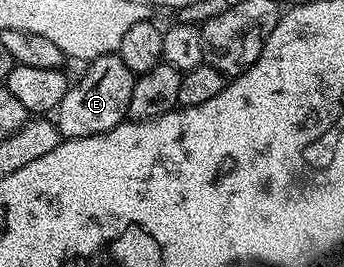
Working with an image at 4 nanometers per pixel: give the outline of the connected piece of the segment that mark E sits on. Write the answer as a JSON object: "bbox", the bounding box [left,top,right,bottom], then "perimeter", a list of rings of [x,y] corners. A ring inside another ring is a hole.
{"bbox":[56,53,136,139],"perimeter":[[[118,53],[93,58],[83,70],[86,71],[79,76],[78,82],[76,78],[56,111],[56,125],[63,139],[103,134],[128,118],[128,104],[132,100],[136,75],[124,60],[120,60]]]}

